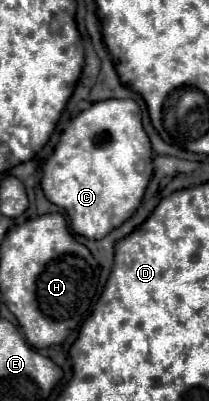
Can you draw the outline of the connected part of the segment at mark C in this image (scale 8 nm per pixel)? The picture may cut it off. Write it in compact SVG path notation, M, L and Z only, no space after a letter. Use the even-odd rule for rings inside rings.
M106 99L92 103L88 109L78 113L78 117L62 133L54 149L54 155L44 165L40 185L48 201L52 201L68 213L70 227L74 233L84 235L88 239L102 239L136 213L150 177L152 147L146 131L142 129L138 103L134 99Z

